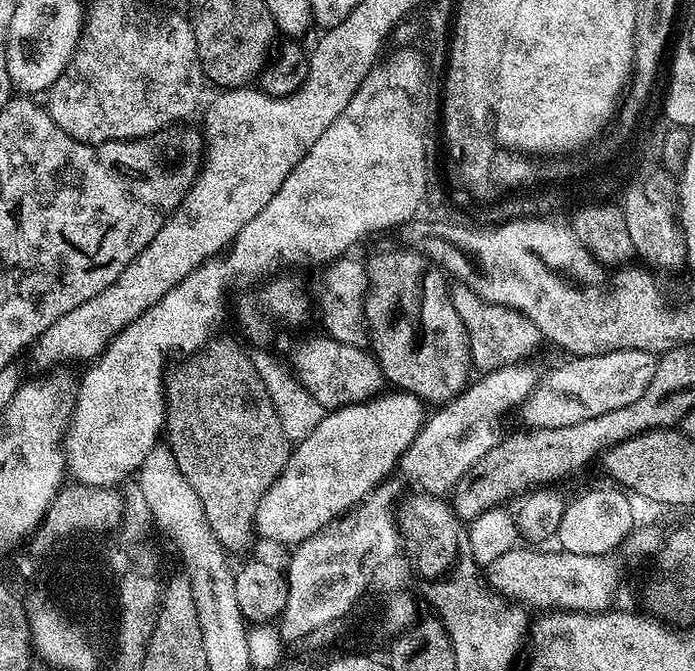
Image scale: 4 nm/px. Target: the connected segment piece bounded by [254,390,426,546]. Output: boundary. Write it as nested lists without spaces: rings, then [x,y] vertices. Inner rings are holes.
[[[387,392],[362,404],[347,404],[344,408],[329,411],[313,432],[291,449],[282,474],[260,499],[254,525],[259,535],[261,532],[266,539],[276,544],[301,544],[311,536],[320,535],[331,525],[328,524],[331,520],[350,511],[359,500],[366,499],[392,471],[397,471],[404,452],[424,426],[426,404],[420,397],[409,392]]]

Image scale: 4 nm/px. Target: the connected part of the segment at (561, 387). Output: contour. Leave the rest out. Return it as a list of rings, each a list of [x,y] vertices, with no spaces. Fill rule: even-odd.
[[[614,350],[606,354],[593,356],[572,356],[565,364],[552,368],[541,375],[536,388],[525,398],[518,409],[518,416],[524,419],[523,427],[528,430],[538,428],[557,428],[558,426],[574,426],[574,422],[586,422],[586,418],[598,418],[598,414],[610,414],[610,410],[622,410],[622,406],[630,406],[630,402],[638,402],[642,398],[642,390],[650,386],[650,378],[654,378],[657,357],[642,350]]]

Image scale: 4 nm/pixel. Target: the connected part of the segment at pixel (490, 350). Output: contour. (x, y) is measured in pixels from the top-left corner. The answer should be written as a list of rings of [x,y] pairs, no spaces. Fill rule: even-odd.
[[[463,286],[453,287],[451,293],[454,310],[458,310],[458,318],[462,318],[468,331],[472,366],[477,373],[494,372],[499,368],[510,367],[511,364],[531,361],[531,356],[542,345],[542,337],[538,326],[534,326],[530,318],[513,308],[503,308],[486,302]]]

